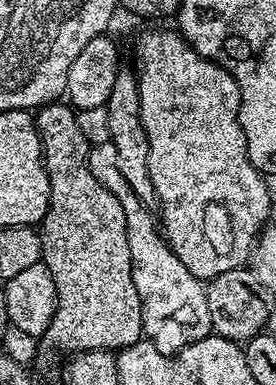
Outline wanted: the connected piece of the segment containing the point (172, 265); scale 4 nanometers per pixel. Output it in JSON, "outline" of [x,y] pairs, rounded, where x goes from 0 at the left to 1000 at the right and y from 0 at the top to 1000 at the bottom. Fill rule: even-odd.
{"outline":[[[399,366],[330,379],[326,444],[391,499],[435,519],[435,540],[449,540],[449,571],[464,603],[464,655],[478,675],[478,738],[493,738],[493,758],[514,792],[514,855],[525,875],[554,886],[587,919],[627,922],[652,894],[721,888],[768,862],[754,821],[754,779],[746,745],[623,655],[601,626],[562,558],[529,543],[529,532],[464,488],[464,468],[435,457],[435,436],[420,431],[420,384]]]}

